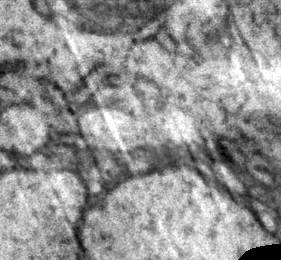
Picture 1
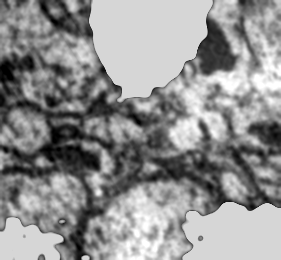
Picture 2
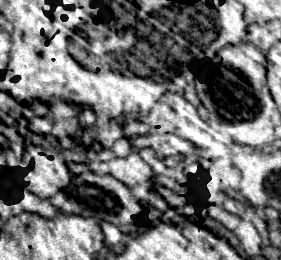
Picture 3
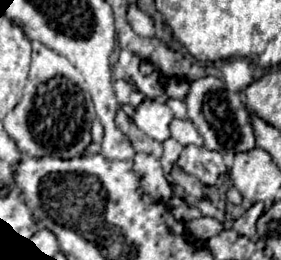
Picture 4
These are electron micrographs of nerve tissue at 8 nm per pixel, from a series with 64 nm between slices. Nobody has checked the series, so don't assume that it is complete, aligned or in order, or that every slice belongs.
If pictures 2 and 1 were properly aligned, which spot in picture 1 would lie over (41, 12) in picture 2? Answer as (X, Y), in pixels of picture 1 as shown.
(31, 10)

